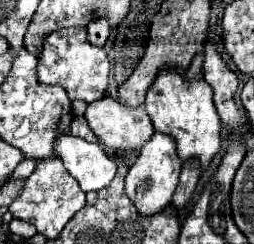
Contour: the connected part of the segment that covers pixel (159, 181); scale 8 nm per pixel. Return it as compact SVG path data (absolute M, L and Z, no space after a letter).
M154 132L152 138L144 144L138 160L134 166L128 170L126 176L126 194L132 198L132 202L138 206L142 214L154 214L166 208L172 200L172 194L178 186L178 176L180 176L182 160L176 152L176 140L172 136L166 136L162 132Z

